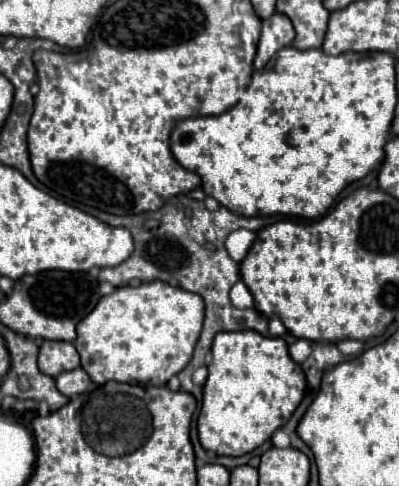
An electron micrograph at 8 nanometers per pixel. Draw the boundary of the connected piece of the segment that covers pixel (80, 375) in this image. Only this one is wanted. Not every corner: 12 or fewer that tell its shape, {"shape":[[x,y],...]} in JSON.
{"shape":[[82,368],[62,372],[56,386],[64,396],[82,394],[90,376]]}

